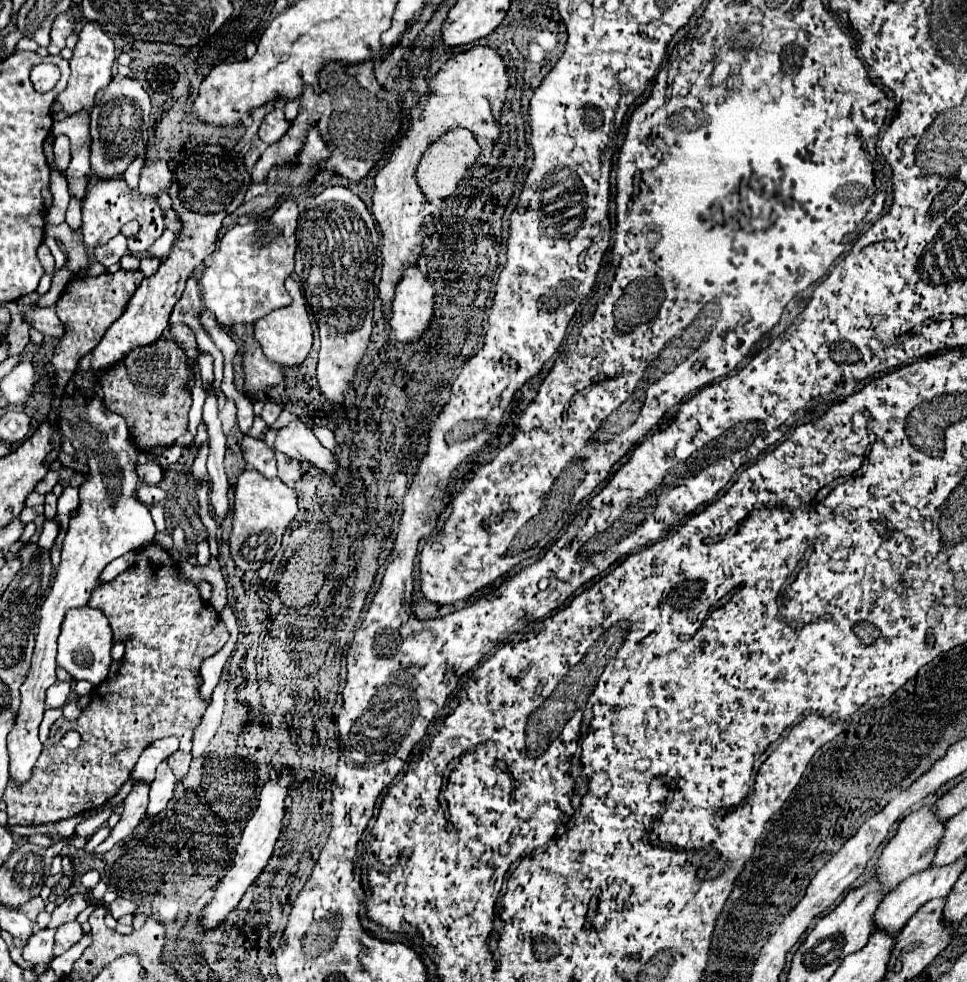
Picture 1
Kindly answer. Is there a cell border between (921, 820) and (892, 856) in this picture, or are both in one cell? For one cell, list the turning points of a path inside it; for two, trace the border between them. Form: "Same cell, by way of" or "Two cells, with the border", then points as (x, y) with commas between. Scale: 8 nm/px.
Same cell, by way of (910, 840)

